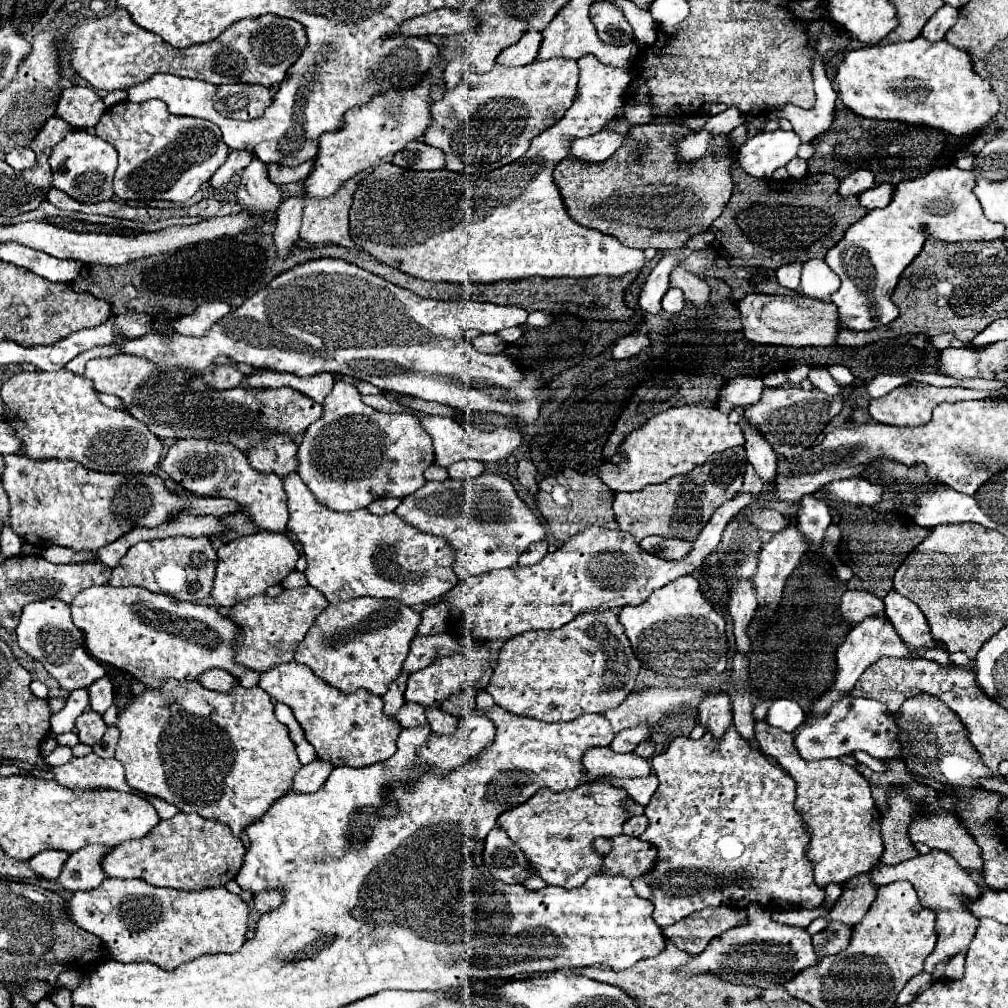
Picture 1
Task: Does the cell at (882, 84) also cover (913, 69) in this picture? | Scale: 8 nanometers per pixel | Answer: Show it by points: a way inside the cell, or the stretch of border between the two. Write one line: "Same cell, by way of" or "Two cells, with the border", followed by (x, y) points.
Same cell, by way of (881, 84)

